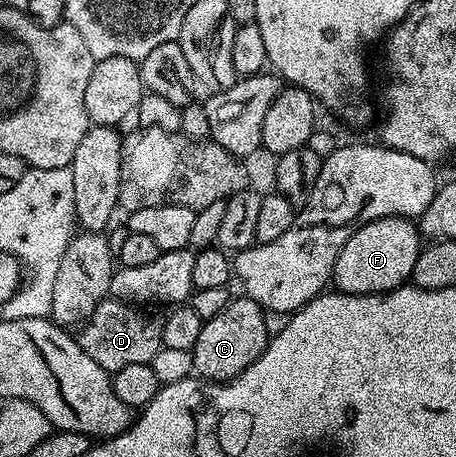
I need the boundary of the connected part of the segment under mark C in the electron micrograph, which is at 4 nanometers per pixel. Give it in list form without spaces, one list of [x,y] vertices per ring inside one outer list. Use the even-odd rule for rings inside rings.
[[[245,297],[231,298],[230,303],[216,317],[205,320],[200,329],[200,337],[196,337],[193,349],[194,371],[201,378],[209,379],[216,383],[224,383],[234,379],[252,361],[256,361],[270,342],[272,336],[264,325],[266,311],[254,299]]]

